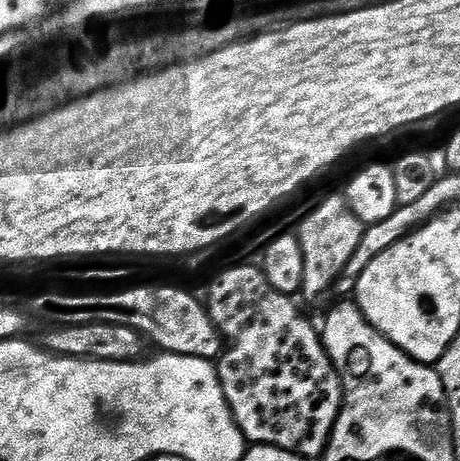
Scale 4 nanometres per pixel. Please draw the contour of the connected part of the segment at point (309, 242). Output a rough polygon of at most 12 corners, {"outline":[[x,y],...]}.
{"outline":[[344,197],[295,230],[301,294],[321,298],[347,268],[365,227]]}

